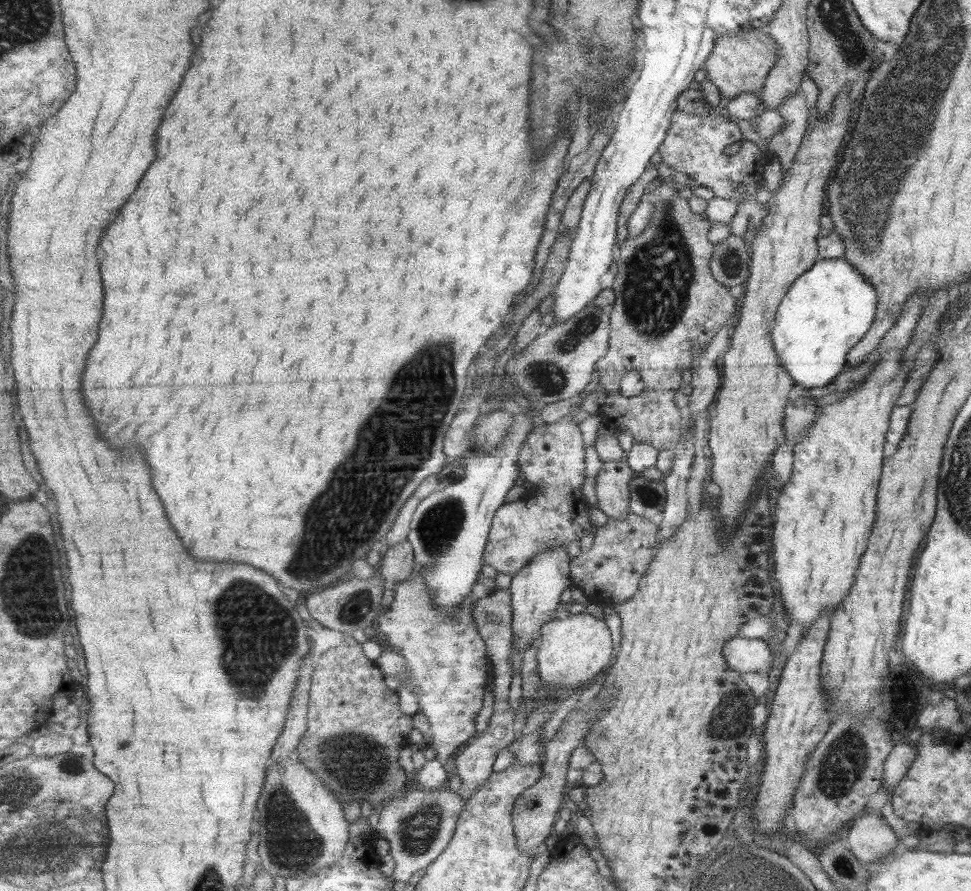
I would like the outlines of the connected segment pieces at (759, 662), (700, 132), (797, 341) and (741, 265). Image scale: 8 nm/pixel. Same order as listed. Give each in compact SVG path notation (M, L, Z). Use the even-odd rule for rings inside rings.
M729 638L725 642L724 655L728 665L740 673L768 673L772 666L770 647L758 638Z
M709 104L709 112L706 116L698 116L686 112L679 108L673 116L673 125L668 133L665 144L661 146L661 156L667 165L676 171L685 172L689 178L694 180L695 184L705 186L713 192L714 197L723 198L724 200L735 200L739 206L744 203L742 192L754 193L761 188L765 165L769 163L767 151L760 149L753 141L743 139L740 128L732 119L728 119L718 114L720 109L715 110ZM741 140L739 152L735 155L726 155L724 148Z
M818 260L790 285L778 306L771 336L781 365L795 384L820 388L834 381L844 370L846 355L872 327L878 295L848 260Z
M733 234L715 244L712 258L714 279L728 289L742 289L750 275L748 248L740 236Z

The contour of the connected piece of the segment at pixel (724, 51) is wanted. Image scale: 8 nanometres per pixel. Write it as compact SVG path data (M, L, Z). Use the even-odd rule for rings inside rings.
M763 30L743 32L741 36L719 36L715 40L713 52L705 62L707 78L726 98L736 98L742 92L755 93L765 86L765 78L776 65L779 57L776 41Z

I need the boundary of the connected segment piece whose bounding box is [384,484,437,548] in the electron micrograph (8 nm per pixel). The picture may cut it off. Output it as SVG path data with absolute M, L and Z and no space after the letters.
M421 484L417 493L406 503L401 516L394 523L393 530L388 534L384 547L396 548L409 540L412 532L414 517L420 505L431 495L436 493L436 484Z

